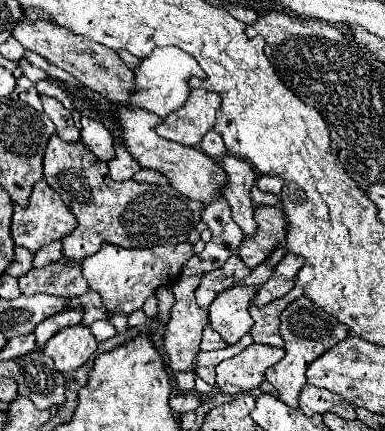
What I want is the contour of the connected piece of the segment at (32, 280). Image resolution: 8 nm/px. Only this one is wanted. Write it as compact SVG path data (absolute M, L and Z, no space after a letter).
M63 258L39 270L29 270L19 278L19 288L23 294L51 294L61 298L81 296L89 290L79 262L69 258Z

